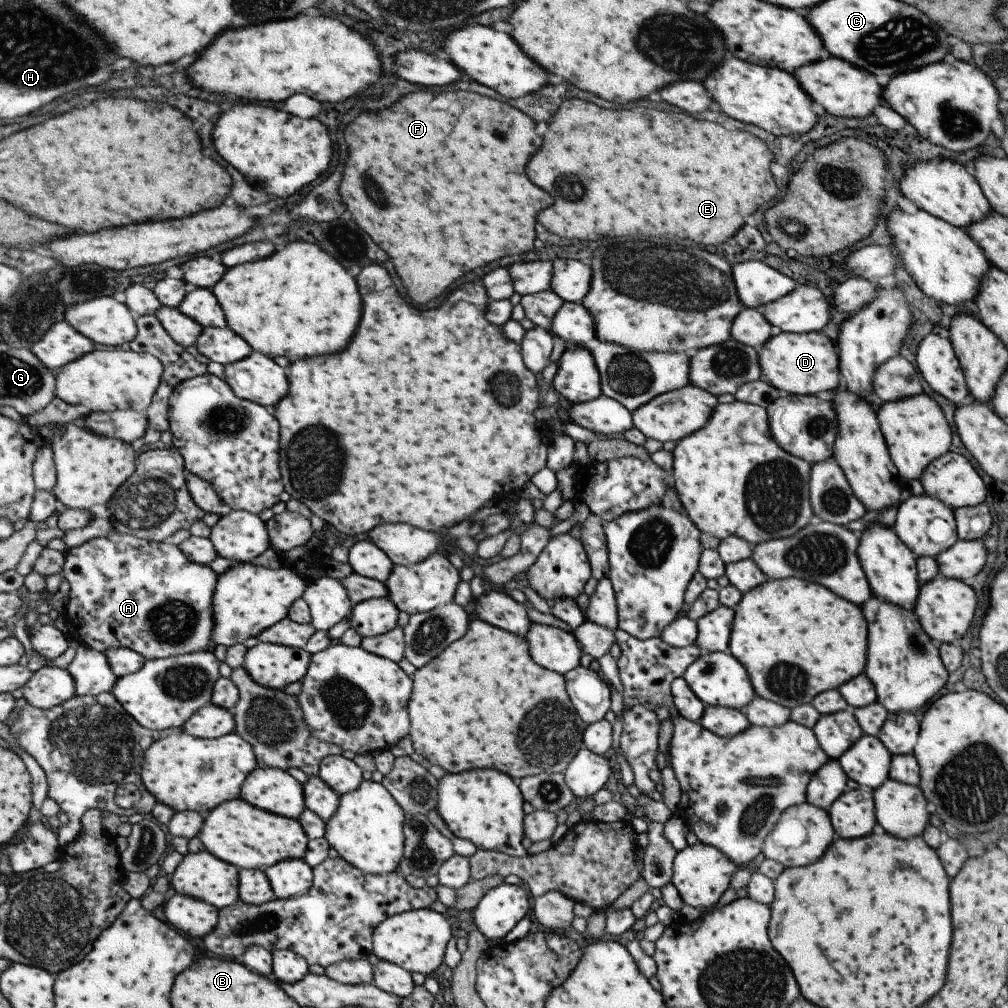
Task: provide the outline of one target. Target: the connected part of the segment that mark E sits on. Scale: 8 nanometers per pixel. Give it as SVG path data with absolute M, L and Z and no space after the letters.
M577 98L571 100L563 100L563 106L557 108L557 112L553 114L547 132L543 134L543 146L531 156L531 160L525 166L527 178L531 180L531 184L535 184L537 188L541 188L543 192L547 192L553 200L553 204L545 210L539 212L537 222L551 232L557 234L559 238L577 238L577 240L597 240L601 236L663 236L663 238L687 238L691 242L697 244L721 244L727 238L731 238L737 228L741 228L743 218L753 214L761 204L765 204L767 200L775 198L777 194L777 186L773 182L773 176L769 174L769 164L771 164L771 154L765 148L765 144L747 134L747 132L739 132L739 130L725 130L719 124L713 122L705 122L705 120L695 120L683 112L661 112L661 110L649 110L649 108L627 108L627 110L603 110L591 102L583 102Z

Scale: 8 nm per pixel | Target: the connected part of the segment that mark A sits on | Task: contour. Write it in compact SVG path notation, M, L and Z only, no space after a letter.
M112 533L69 549L62 575L71 586L68 611L64 616L67 634L80 644L102 653L127 647L142 654L146 660L211 650L215 626L214 594L219 574L211 565L192 561L181 547Z

